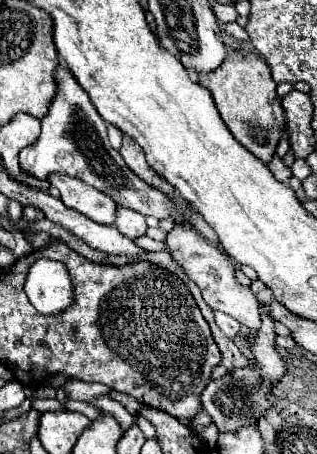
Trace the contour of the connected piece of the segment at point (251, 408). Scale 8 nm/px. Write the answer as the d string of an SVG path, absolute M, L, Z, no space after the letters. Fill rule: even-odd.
M260 302L260 318L262 318L262 326L258 330L258 338L254 344L254 356L258 360L258 366L252 366L250 370L236 370L226 374L220 380L214 380L206 386L206 390L202 392L202 406L204 410L210 414L212 422L218 426L220 432L234 432L244 424L252 424L258 422L258 418L262 418L270 406L266 394L270 394L272 382L276 382L278 378L282 378L284 374L284 360L280 358L280 354L276 354L276 332L274 332L274 320L270 320L270 314L264 306L264 302Z

